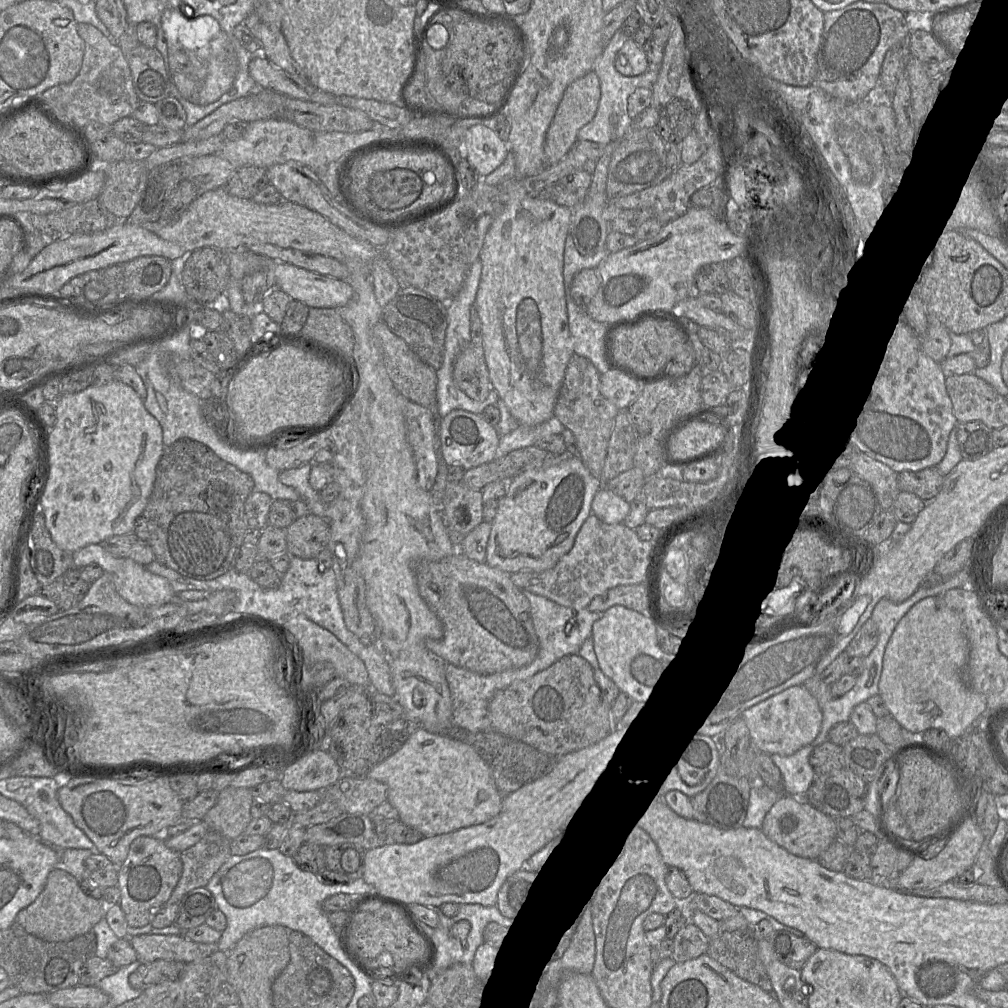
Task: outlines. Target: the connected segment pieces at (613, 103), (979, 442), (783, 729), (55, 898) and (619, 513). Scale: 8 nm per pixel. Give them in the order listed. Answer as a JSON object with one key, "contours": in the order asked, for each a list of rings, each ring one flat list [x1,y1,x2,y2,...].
{"contours":[[[622,29,616,31,594,62,593,71,597,74,601,86,600,102,594,118,578,131,578,140,594,141,601,144,620,140,631,125,631,118,627,113,628,98,639,87,652,88,657,80,659,70,648,68,643,74,637,76,624,76,616,70,615,55,627,39,628,37]],[[982,422,957,424,957,441,962,459,974,460,992,450,992,429]],[[802,685,792,686,746,709,741,718,749,730,751,744,768,755,789,756,817,737,822,711,816,698]],[[54,868,48,875,46,884,38,897,16,916,28,933,46,941,68,941,83,935,104,917,106,905,86,894,78,879,69,872]],[[601,487,591,502,591,512,607,524,620,524,630,511,630,503,606,487]]]}

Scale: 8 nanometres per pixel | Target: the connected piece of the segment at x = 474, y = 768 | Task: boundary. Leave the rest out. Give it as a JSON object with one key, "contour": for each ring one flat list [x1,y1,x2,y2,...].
{"contour":[[424,728,412,733,399,750,372,768,366,777,387,786,387,801,398,811,399,820,421,832,424,837,484,823,500,812,504,797,497,789,491,767,471,745]]}

